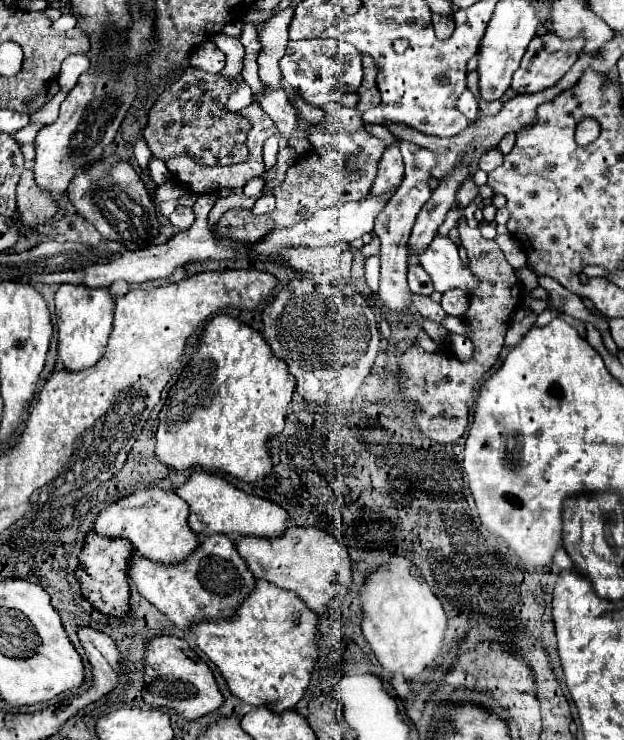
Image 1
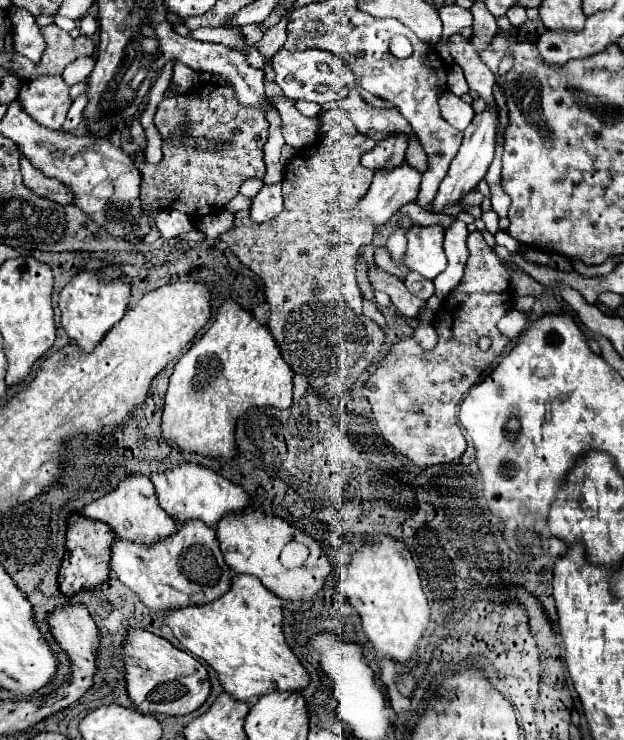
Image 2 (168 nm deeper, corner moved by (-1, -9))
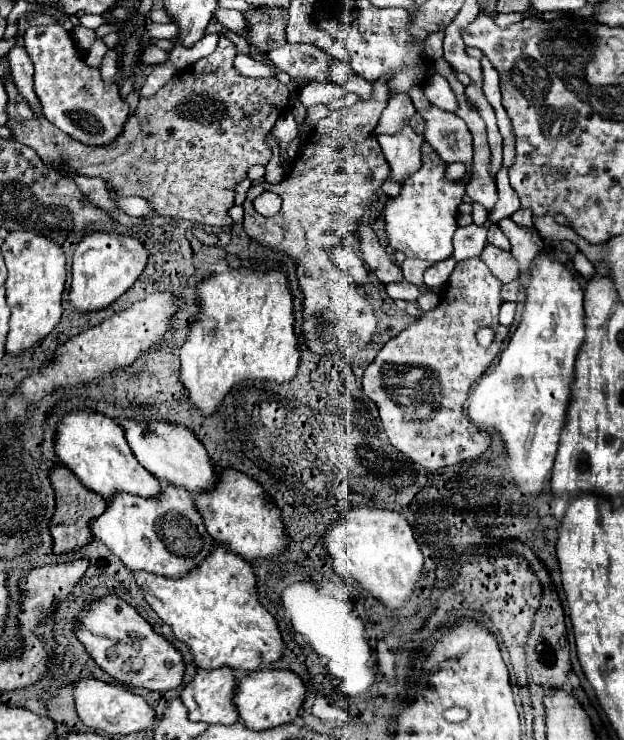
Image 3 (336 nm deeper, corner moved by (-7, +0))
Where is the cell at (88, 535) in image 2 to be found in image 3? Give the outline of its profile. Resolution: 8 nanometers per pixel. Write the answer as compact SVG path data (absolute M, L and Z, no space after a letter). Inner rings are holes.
M57 464L49 472L49 480L51 480L53 490L55 490L55 512L53 512L51 522L49 522L49 530L51 530L51 538L53 538L53 552L63 554L63 552L83 548L91 538L89 518L95 518L97 514L105 512L105 500L103 500L103 496L85 488L77 480L77 476L63 464Z

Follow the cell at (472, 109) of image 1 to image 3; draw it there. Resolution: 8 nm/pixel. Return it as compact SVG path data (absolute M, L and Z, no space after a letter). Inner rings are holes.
M433 74L425 84L423 84L423 94L425 98L441 108L441 110L449 110L449 112L457 112L457 100L455 100L455 94L453 90L449 88L447 80L439 74Z

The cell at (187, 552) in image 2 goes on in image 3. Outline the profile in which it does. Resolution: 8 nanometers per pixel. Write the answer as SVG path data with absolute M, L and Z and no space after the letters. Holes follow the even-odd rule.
M161 482L161 492L153 498L141 498L127 492L117 492L107 500L107 508L101 516L89 522L91 534L105 542L107 548L123 560L129 570L147 570L161 576L181 578L191 566L197 566L209 550L213 550L213 538L205 534L201 516L193 506L193 496L175 484Z

